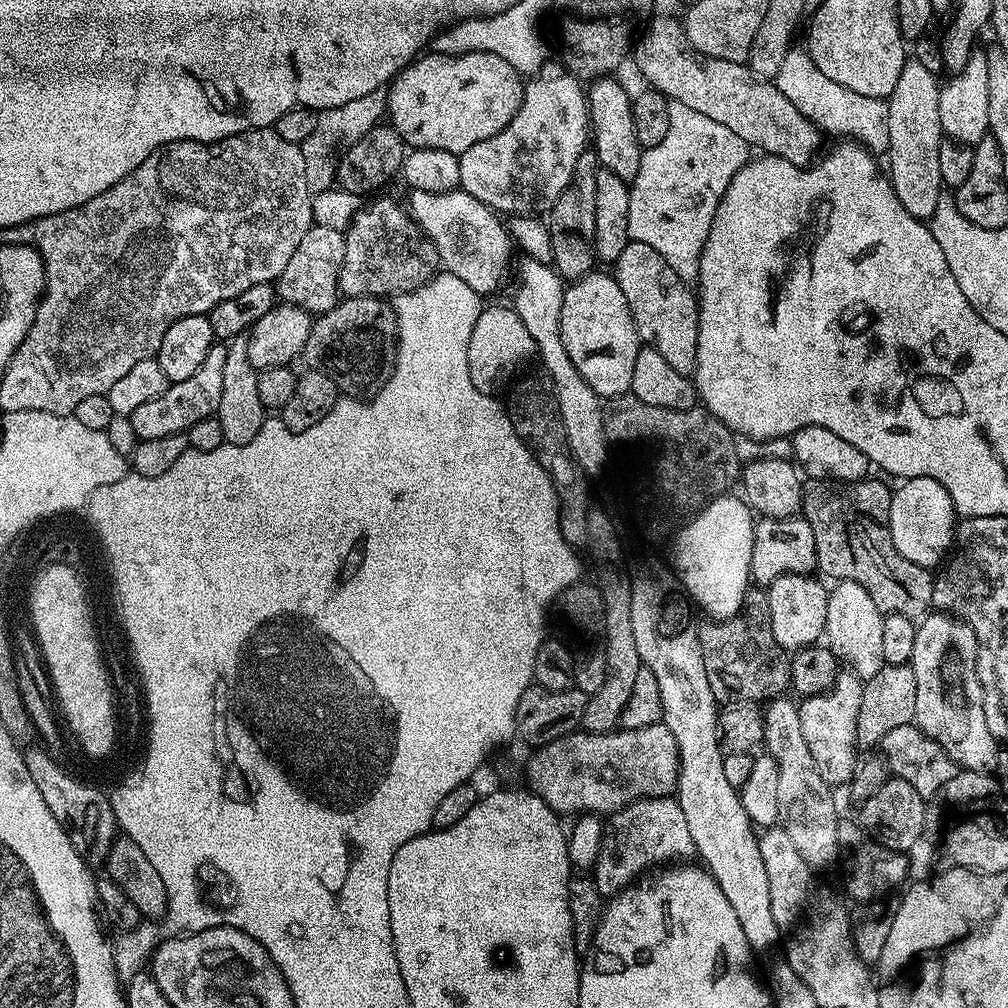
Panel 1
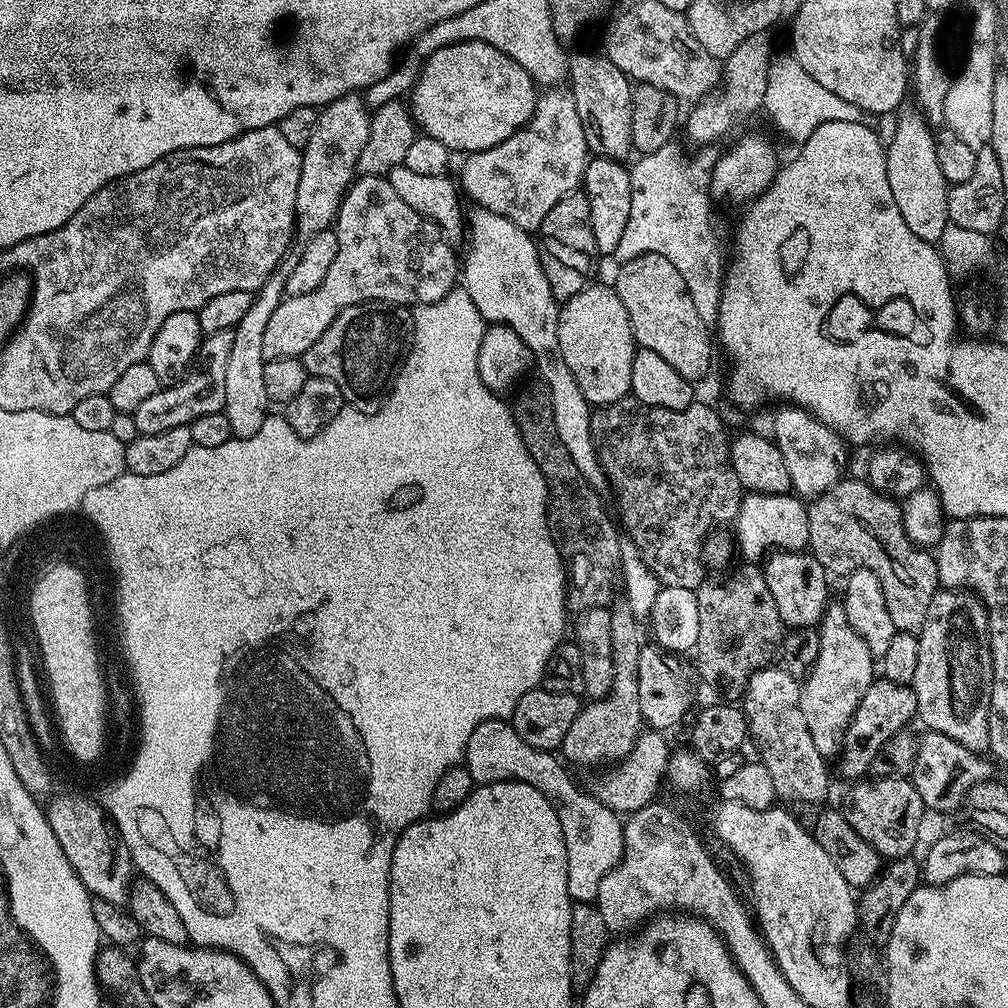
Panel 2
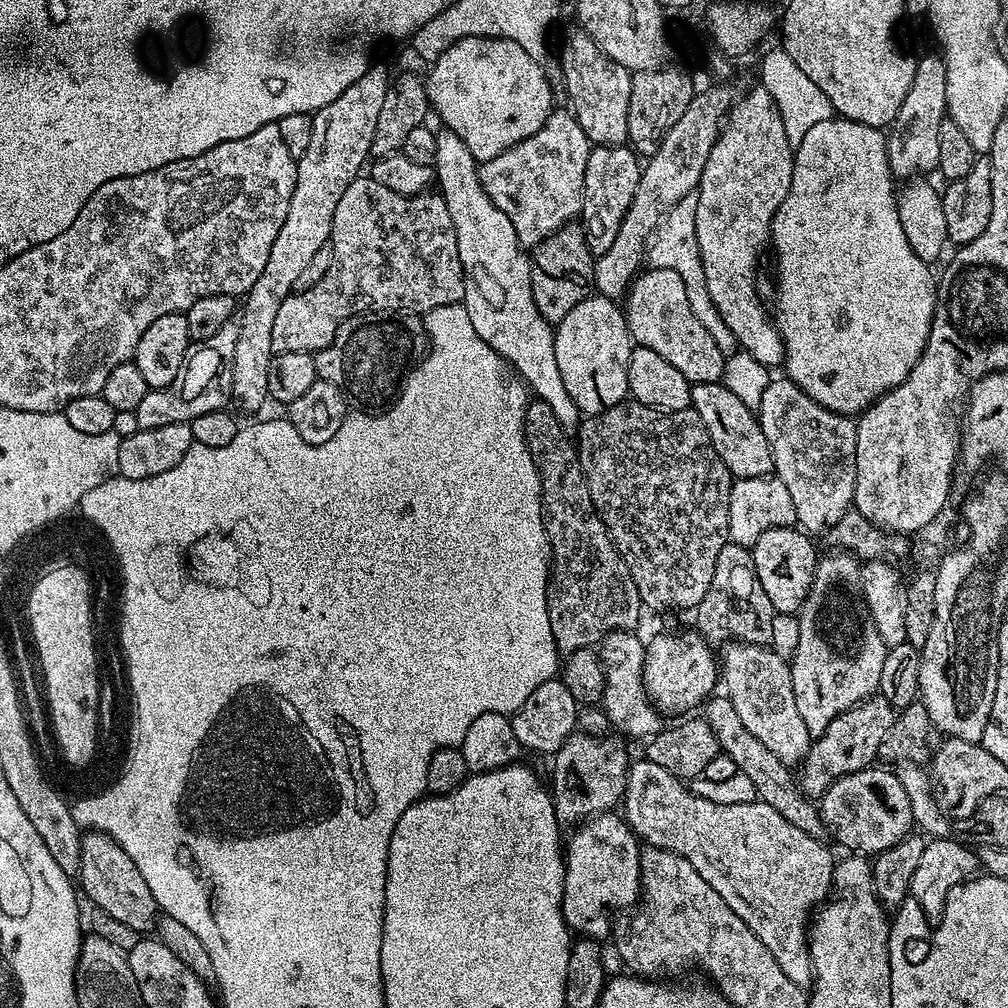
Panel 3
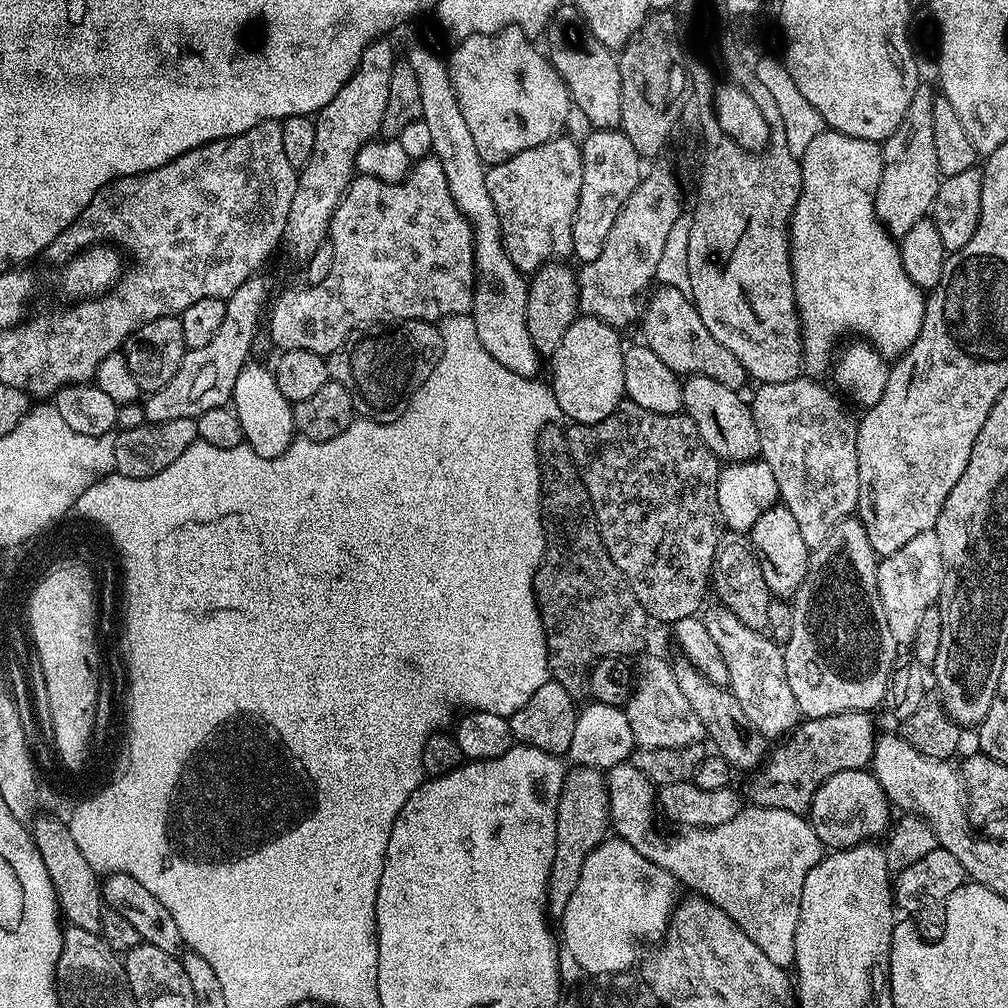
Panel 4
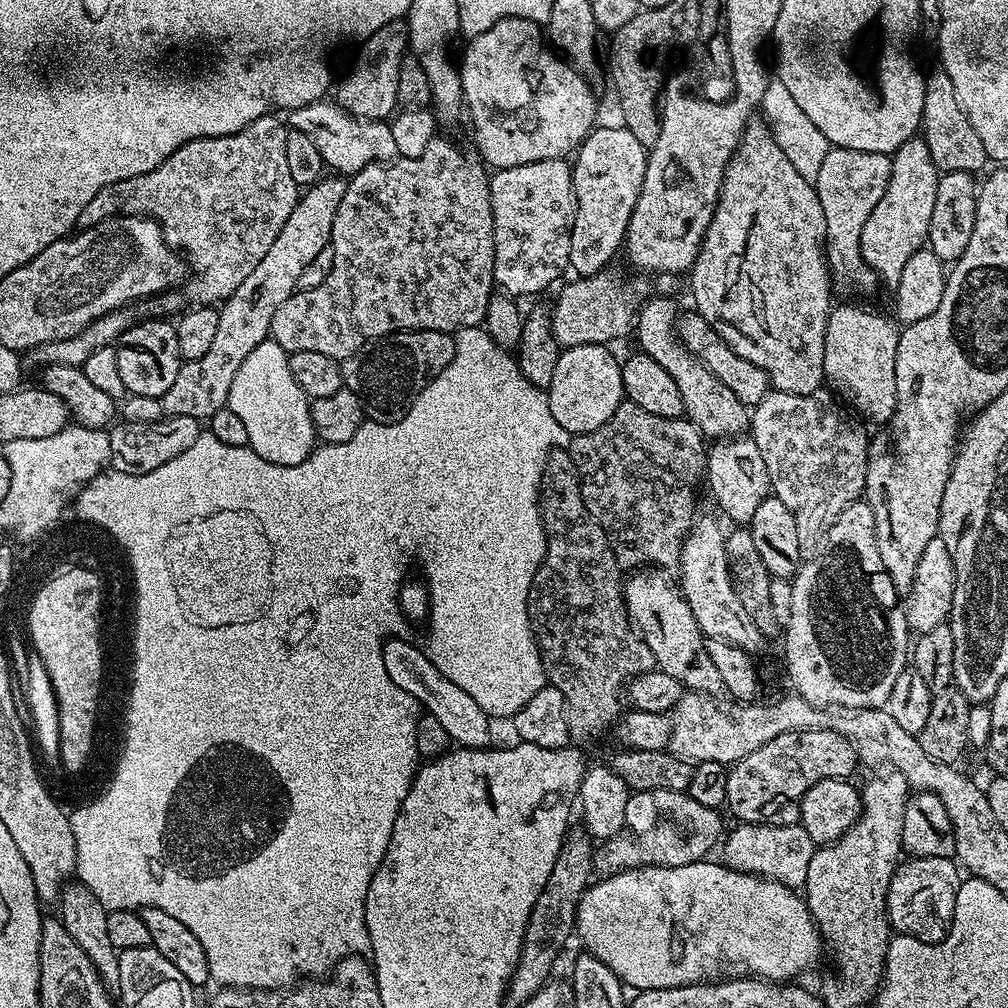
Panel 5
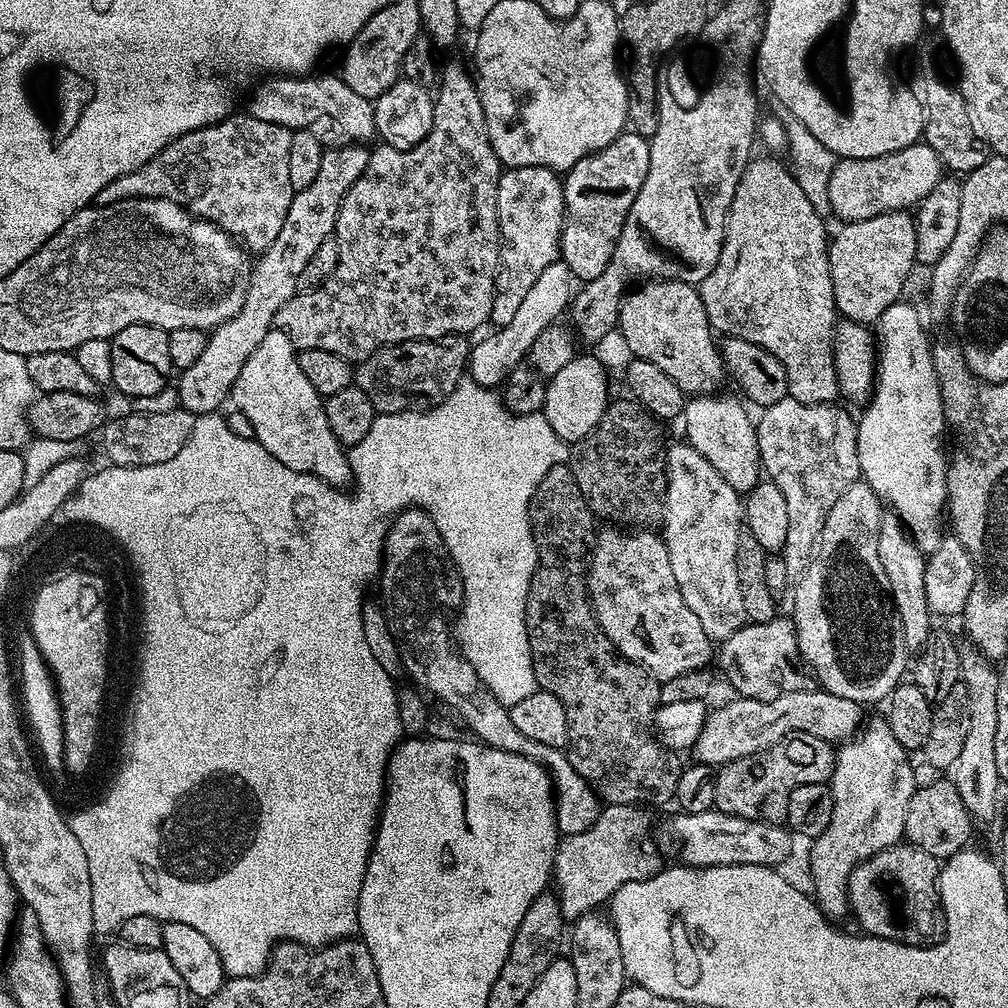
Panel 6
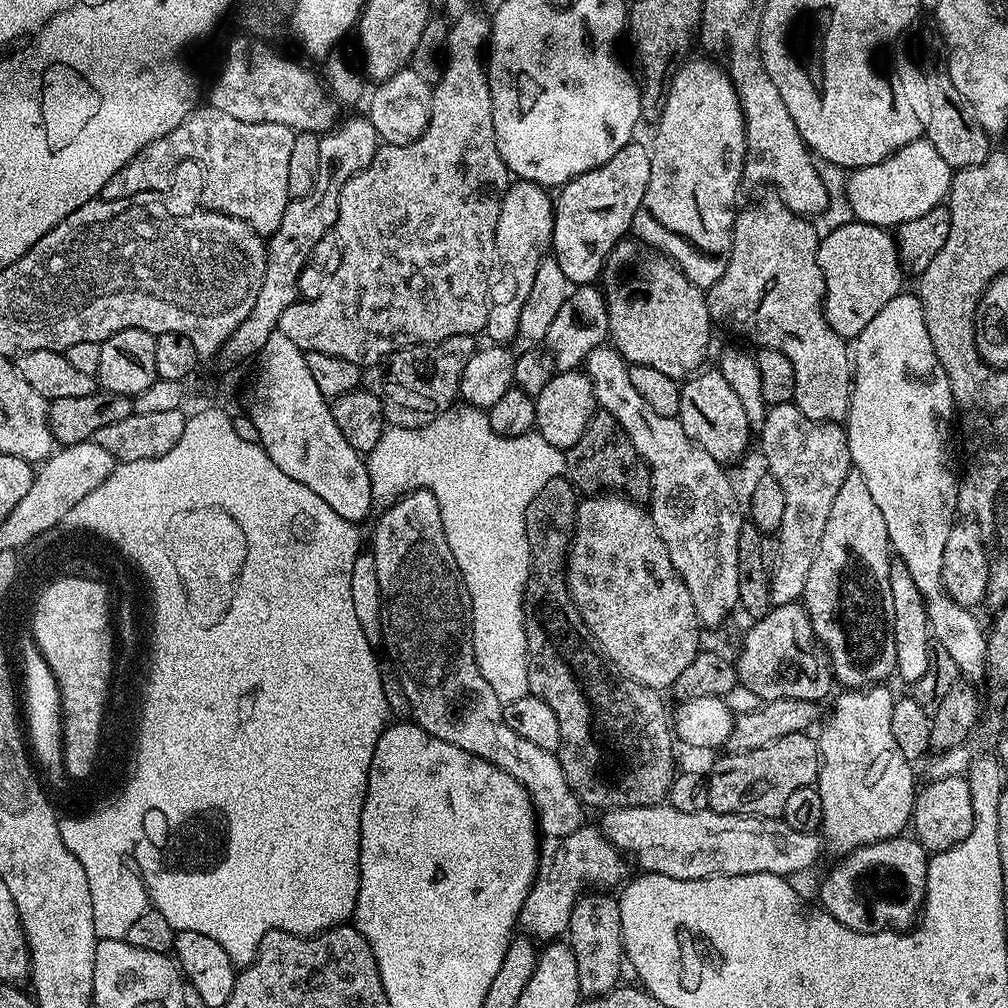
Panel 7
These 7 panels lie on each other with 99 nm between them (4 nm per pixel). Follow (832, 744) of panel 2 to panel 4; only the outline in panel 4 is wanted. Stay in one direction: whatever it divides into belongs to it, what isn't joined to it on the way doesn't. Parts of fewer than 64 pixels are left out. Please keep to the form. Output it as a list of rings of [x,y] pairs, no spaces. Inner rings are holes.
[[[849,518],[838,522],[838,526],[834,526],[834,530],[830,530],[826,542],[822,542],[822,546],[811,549],[806,578],[802,578],[802,586],[798,586],[796,595],[791,597],[790,605],[793,612],[793,630],[790,633],[788,642],[783,645],[782,651],[784,653],[784,665],[786,666],[786,682],[790,682],[790,690],[798,702],[801,717],[817,720],[818,718],[826,718],[843,712],[871,713],[872,708],[877,707],[879,709],[884,698],[884,691],[888,685],[888,679],[892,673],[892,666],[898,659],[898,645],[894,634],[890,630],[888,615],[884,613],[884,607],[880,601],[878,557],[875,550],[870,546],[870,538],[859,518]]]

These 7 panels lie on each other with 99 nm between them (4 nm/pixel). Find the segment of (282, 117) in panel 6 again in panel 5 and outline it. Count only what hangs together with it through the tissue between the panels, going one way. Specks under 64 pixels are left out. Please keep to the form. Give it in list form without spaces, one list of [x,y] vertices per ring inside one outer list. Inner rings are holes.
[[[327,99],[305,108],[293,108],[287,113],[286,124],[293,132],[305,132],[314,138],[325,165],[333,173],[351,178],[371,164],[387,164],[398,157],[391,123],[383,120],[359,120]],[[329,103],[329,104],[328,104]]]

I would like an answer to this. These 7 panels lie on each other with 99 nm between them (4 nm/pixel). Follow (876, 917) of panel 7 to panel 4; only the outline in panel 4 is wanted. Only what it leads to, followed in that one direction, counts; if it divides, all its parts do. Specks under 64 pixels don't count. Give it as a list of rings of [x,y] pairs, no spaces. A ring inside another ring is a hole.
[[[937,846],[926,858],[918,858],[914,866],[898,873],[894,880],[894,900],[899,911],[910,918],[921,937],[931,942],[939,940],[944,934],[948,901],[952,899],[954,890],[958,890],[966,882],[962,862],[954,858],[945,848]]]

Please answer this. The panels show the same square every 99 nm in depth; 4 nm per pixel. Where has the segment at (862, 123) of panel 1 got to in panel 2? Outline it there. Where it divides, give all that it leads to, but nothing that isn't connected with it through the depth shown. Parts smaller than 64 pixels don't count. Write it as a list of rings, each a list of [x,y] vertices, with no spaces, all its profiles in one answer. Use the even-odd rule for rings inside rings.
[[[791,54],[777,55],[770,66],[770,74],[766,78],[766,98],[763,111],[768,112],[773,122],[780,127],[781,132],[795,142],[803,142],[822,122],[854,122],[860,120],[860,108],[851,104],[846,98],[840,98],[831,90],[826,90],[822,82],[810,78]]]

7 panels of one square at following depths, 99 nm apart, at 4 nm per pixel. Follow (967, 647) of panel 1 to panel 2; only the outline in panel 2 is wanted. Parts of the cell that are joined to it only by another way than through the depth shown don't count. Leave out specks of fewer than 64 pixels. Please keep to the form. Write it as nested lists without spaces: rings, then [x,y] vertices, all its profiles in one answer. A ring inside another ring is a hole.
[[[938,590],[934,594],[934,598],[930,602],[930,610],[926,610],[926,622],[922,626],[922,630],[918,634],[918,667],[914,669],[914,678],[910,685],[916,695],[916,715],[919,723],[924,723],[923,727],[930,732],[937,732],[938,734],[946,734],[946,738],[954,738],[954,742],[962,742],[962,746],[966,746],[966,750],[971,752],[978,752],[981,754],[988,752],[988,711],[990,710],[990,694],[992,693],[992,655],[988,649],[988,611],[984,609],[983,602],[980,601],[980,597],[971,590]]]

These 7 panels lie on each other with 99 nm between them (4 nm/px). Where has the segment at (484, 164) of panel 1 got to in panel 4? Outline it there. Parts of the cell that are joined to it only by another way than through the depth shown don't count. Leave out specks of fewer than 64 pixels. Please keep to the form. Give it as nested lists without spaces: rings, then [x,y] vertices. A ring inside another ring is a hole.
[[[561,134],[542,146],[522,150],[522,154],[514,154],[514,158],[491,165],[486,171],[486,190],[490,198],[494,198],[494,210],[498,210],[504,249],[510,262],[514,262],[517,270],[525,274],[536,272],[544,264],[560,262],[572,256],[574,218],[582,190],[582,154],[580,144],[566,137]]]

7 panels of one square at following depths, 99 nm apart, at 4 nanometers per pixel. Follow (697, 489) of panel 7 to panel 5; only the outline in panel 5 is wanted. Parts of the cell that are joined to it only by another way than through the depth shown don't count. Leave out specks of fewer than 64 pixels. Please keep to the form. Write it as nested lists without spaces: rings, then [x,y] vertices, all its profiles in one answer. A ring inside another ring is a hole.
[[[701,515],[692,526],[692,530],[684,540],[684,546],[681,550],[678,572],[684,575],[684,588],[682,595],[687,600],[694,618],[698,622],[700,631],[705,637],[717,636],[719,640],[724,640],[727,644],[733,644],[736,648],[742,648],[745,652],[755,653],[755,648],[762,643],[762,637],[758,626],[750,622],[750,618],[742,610],[742,602],[738,602],[738,594],[734,594],[732,585],[732,576],[728,573],[728,559],[724,549],[725,529],[720,529],[720,524],[712,516]]]

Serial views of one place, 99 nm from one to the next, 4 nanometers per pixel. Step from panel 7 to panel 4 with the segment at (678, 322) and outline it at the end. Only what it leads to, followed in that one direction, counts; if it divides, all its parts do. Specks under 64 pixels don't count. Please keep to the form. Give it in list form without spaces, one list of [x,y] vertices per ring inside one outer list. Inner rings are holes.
[[[689,376],[683,385],[683,411],[696,423],[702,442],[706,442],[719,461],[737,464],[760,456],[758,426],[752,417],[749,401],[745,397],[743,400],[740,392],[730,390],[730,386],[722,386],[722,382],[714,382],[714,378],[705,376]]]

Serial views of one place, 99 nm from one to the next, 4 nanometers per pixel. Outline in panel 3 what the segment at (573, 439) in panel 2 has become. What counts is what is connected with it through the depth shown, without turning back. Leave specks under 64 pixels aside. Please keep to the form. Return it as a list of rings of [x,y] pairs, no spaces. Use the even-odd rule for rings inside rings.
[[[447,130],[437,131],[436,141],[438,150],[434,152],[434,180],[456,227],[458,258],[464,271],[462,303],[466,314],[470,314],[470,322],[478,333],[478,338],[482,338],[482,342],[493,348],[501,360],[511,365],[515,375],[534,393],[535,399],[546,402],[546,406],[554,410],[554,418],[558,418],[565,430],[575,429],[582,414],[578,406],[574,406],[574,398],[570,398],[570,393],[566,391],[566,382],[562,382],[562,373],[558,371],[558,362],[554,359],[556,333],[553,325],[548,324],[546,318],[538,314],[538,306],[534,306],[532,262],[529,253],[524,245],[518,242],[518,234],[514,234],[514,225],[511,224],[510,218],[506,218],[506,214],[502,214],[502,210],[498,210],[494,202],[490,202],[490,194],[486,194],[480,181],[480,165],[477,164],[474,154],[470,154],[470,146],[466,146],[466,142],[458,138],[458,134]]]

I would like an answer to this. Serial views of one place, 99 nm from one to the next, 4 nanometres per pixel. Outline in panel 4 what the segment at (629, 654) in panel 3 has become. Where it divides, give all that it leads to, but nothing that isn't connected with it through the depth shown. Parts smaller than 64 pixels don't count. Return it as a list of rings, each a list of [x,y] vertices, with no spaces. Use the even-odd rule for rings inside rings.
[[[647,656],[640,664],[645,676],[626,700],[630,730],[634,730],[637,745],[641,749],[690,748],[699,745],[699,740],[703,741],[706,733],[694,706],[686,702],[686,694],[682,694],[680,683],[672,676],[672,664],[656,656]]]

